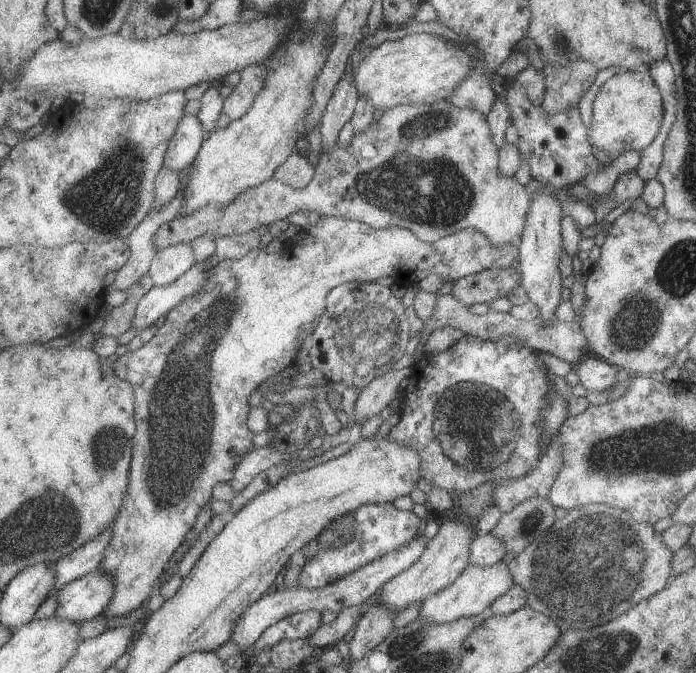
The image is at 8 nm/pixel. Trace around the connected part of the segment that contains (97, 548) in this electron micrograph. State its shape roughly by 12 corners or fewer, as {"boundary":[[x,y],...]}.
{"boundary":[[113,525],[55,563],[59,590],[94,573],[113,537]]}

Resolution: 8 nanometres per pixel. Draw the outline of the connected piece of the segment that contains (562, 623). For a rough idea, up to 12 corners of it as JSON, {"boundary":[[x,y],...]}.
{"boundary":[[570,509],[509,563],[563,632],[606,624],[673,576],[663,533]]}

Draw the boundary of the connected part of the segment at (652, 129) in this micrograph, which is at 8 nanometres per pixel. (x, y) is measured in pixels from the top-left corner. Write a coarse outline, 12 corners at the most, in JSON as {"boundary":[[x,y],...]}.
{"boundary":[[648,71],[610,77],[593,100],[592,146],[644,150],[664,101]]}

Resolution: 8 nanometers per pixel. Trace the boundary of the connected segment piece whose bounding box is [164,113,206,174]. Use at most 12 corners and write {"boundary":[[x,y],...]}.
{"boundary":[[185,113],[170,139],[164,165],[179,174],[193,164],[206,132]]}

